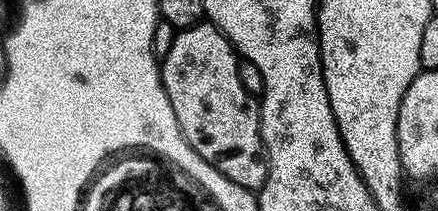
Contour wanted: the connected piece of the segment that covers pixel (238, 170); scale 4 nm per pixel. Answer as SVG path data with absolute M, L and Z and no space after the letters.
M207 20L179 31L170 52L162 59L160 79L186 144L234 184L259 192L268 171L260 131L260 104L242 88L238 55L226 35Z

